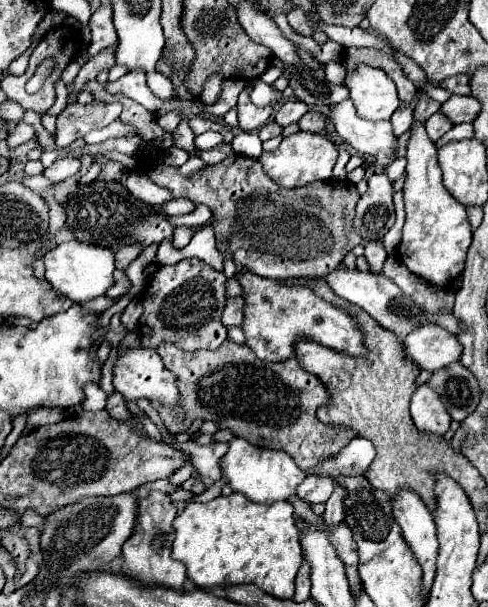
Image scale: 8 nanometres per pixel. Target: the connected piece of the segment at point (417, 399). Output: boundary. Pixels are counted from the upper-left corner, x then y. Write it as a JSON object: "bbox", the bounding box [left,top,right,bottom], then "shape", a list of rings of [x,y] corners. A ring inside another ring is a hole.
{"bbox":[410,384,452,436],"shape":[[[424,384],[418,386],[418,390],[412,394],[410,416],[416,428],[422,434],[430,434],[430,436],[444,436],[452,422],[440,396],[430,388],[426,388]]]}

